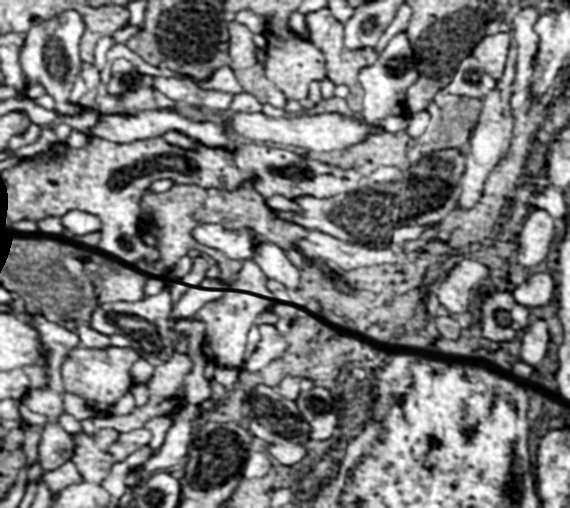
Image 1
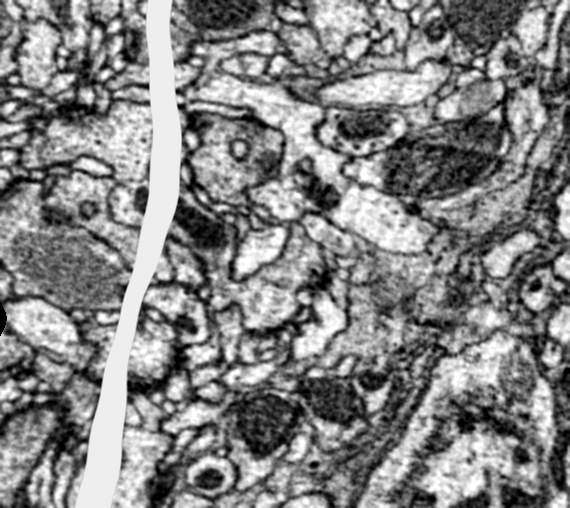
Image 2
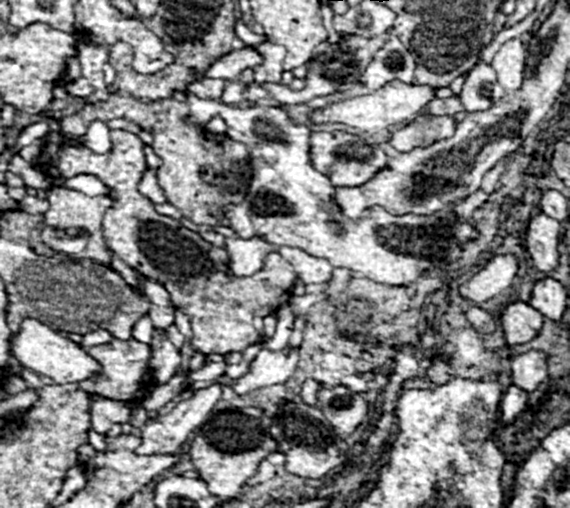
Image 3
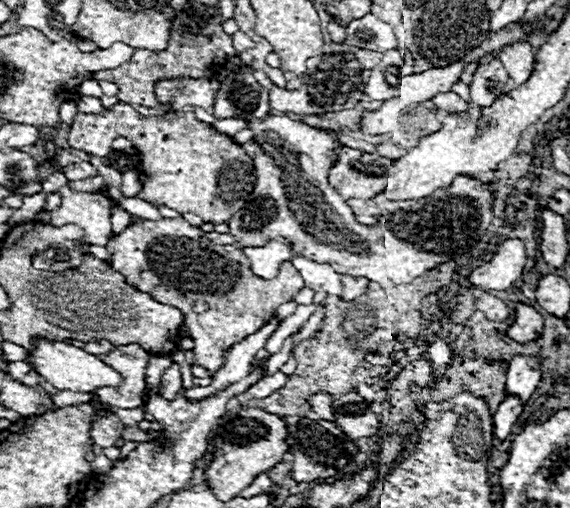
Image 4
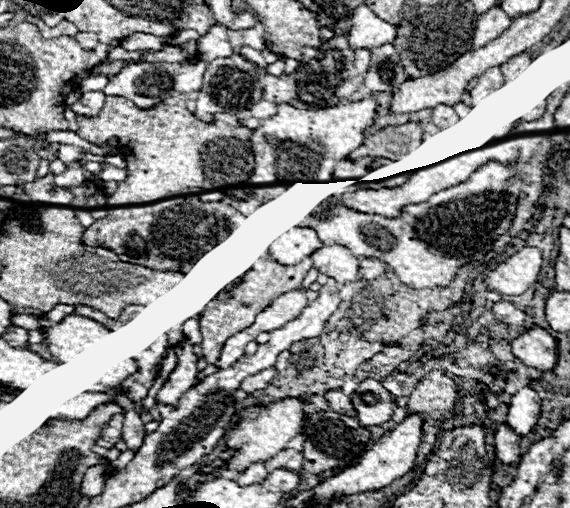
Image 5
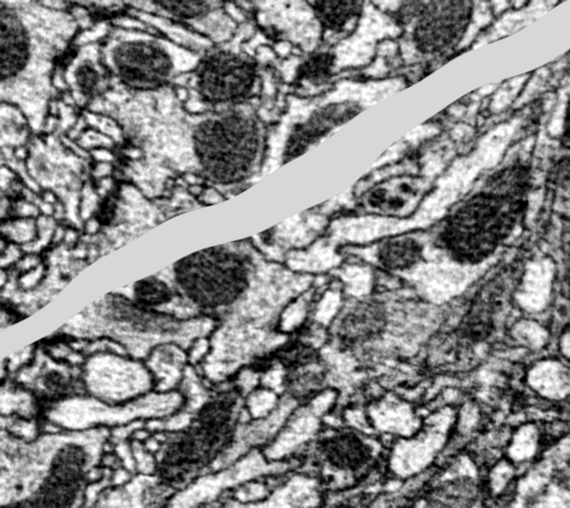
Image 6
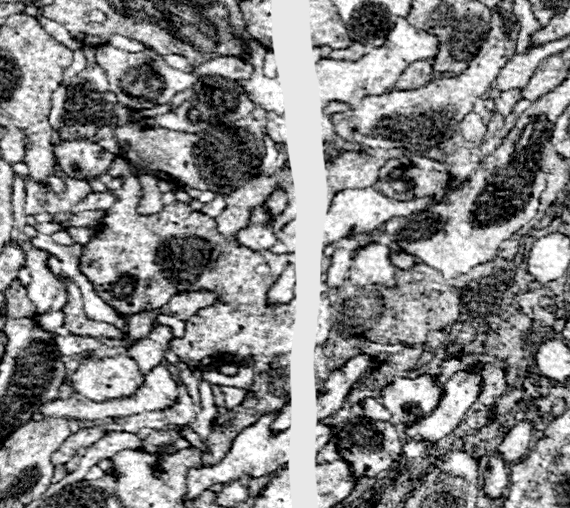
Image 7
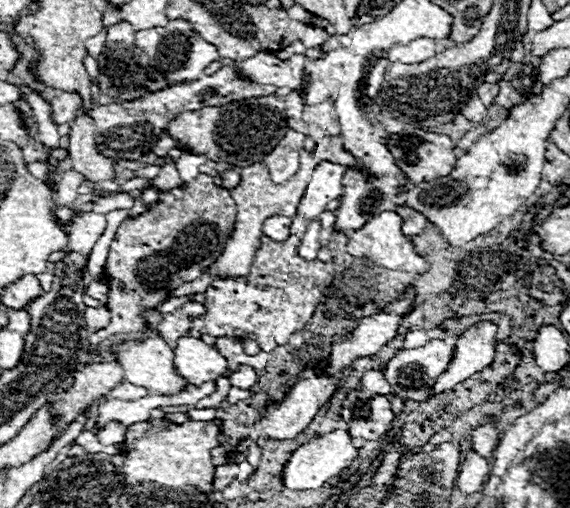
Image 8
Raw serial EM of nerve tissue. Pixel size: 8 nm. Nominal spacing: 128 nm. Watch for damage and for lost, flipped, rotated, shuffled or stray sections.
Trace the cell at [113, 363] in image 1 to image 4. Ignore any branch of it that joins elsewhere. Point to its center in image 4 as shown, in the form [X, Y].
[132, 360]

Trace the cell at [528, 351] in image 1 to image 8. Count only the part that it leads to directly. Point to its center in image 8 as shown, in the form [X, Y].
[484, 439]

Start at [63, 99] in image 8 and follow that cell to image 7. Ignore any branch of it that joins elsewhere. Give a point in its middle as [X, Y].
[12, 142]

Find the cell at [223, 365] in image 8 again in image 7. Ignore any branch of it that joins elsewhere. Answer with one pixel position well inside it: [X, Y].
[160, 392]

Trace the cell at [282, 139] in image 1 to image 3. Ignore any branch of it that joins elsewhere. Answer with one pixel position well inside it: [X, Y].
[394, 102]

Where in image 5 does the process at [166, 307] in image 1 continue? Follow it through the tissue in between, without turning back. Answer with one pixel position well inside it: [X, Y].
[185, 376]

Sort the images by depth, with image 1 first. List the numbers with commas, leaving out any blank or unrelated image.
1, 2, 3, 4, 5, 6, 7, 8

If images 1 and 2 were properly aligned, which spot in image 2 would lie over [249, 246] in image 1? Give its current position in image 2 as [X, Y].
[283, 204]

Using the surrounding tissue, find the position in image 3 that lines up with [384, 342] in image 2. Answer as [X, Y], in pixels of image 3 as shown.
[339, 365]

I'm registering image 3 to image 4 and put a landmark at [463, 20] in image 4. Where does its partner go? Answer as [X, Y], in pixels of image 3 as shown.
[463, 29]

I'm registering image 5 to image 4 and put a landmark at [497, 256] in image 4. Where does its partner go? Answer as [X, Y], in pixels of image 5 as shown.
[502, 265]

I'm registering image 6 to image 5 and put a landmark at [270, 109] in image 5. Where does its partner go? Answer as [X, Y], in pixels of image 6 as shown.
[270, 97]

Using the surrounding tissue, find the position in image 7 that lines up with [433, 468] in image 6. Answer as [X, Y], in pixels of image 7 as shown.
[438, 450]

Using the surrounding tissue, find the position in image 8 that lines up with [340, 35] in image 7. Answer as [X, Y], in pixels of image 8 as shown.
[336, 22]

